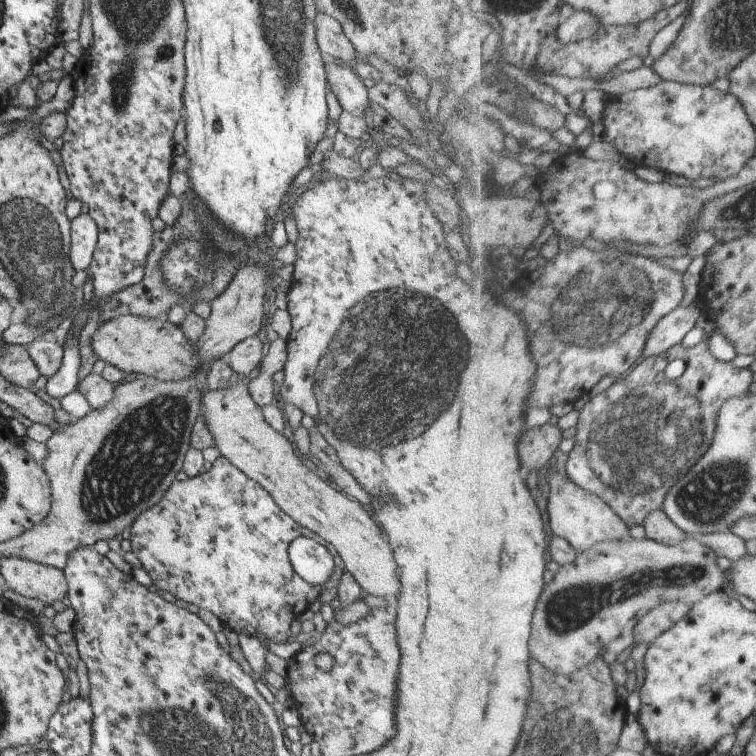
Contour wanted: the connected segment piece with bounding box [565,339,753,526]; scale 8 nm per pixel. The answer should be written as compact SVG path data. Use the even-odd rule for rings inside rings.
M706 339L694 347L685 348L679 343L662 356L643 359L621 380L613 381L606 390L592 396L591 406L583 410L585 414L579 420L577 446L568 453L567 476L599 495L628 525L643 525L651 512L664 508L671 487L710 449L719 411L725 401L747 394L753 382L751 374L747 367L736 368L731 362L717 358ZM677 358L685 361L686 369L678 380L667 378L667 366Z

